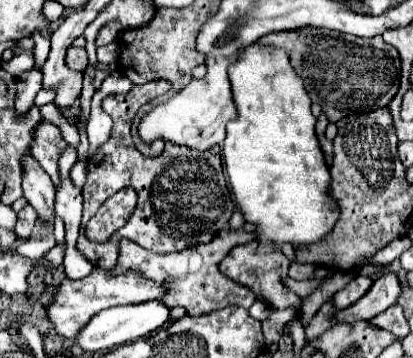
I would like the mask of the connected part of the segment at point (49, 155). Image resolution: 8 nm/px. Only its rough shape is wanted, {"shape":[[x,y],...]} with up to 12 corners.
{"shape":[[43,118],[33,132],[31,152],[59,184],[57,160],[67,142]]}

